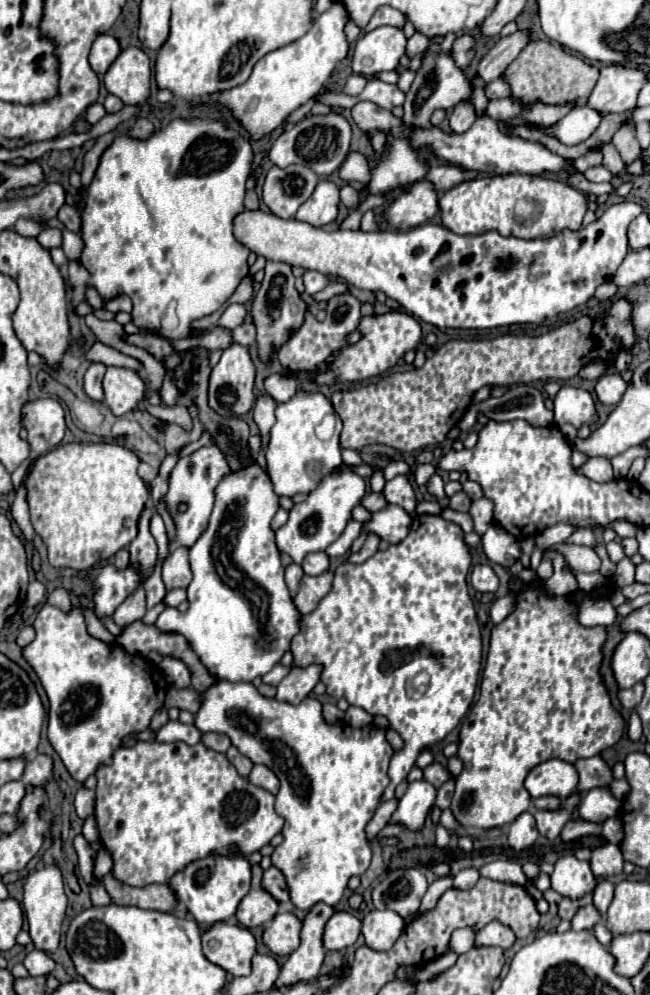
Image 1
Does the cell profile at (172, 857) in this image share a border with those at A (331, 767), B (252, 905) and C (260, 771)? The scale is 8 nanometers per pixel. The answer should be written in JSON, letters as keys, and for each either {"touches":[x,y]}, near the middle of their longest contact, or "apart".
{"A":{"touches":[278,814]},"B":"apart","C":{"touches":[260,786]}}

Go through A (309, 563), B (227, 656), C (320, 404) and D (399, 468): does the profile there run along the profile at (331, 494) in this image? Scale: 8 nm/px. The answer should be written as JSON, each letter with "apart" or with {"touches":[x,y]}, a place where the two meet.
{"A":{"touches":[311,553]},"B":{"touches":[276,543]},"C":{"touches":[322,478]},"D":"apart"}

